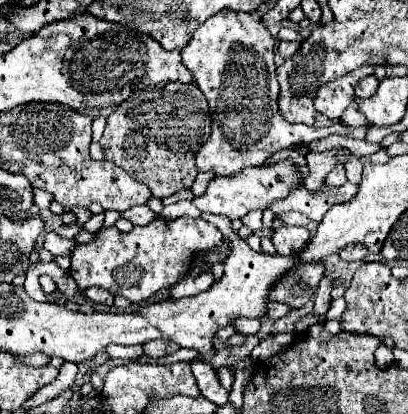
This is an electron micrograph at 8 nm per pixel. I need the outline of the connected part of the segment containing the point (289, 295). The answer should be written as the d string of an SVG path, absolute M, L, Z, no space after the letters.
M311 262L309 266L299 266L299 270L291 270L285 278L281 278L281 282L277 282L277 290L273 290L273 302L285 302L291 308L301 308L315 296L323 276L323 262Z

